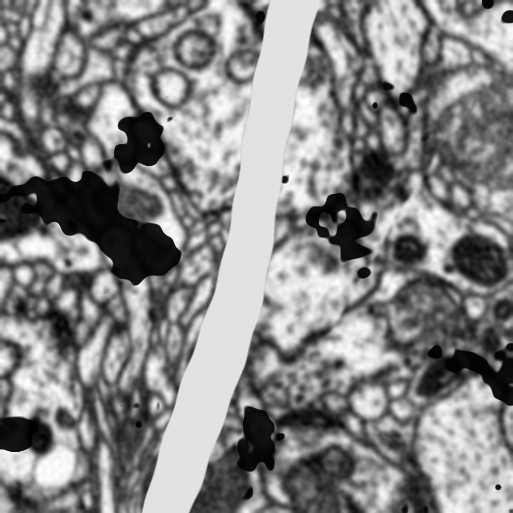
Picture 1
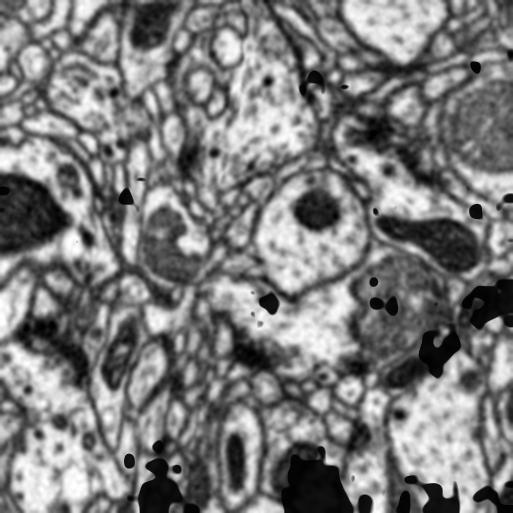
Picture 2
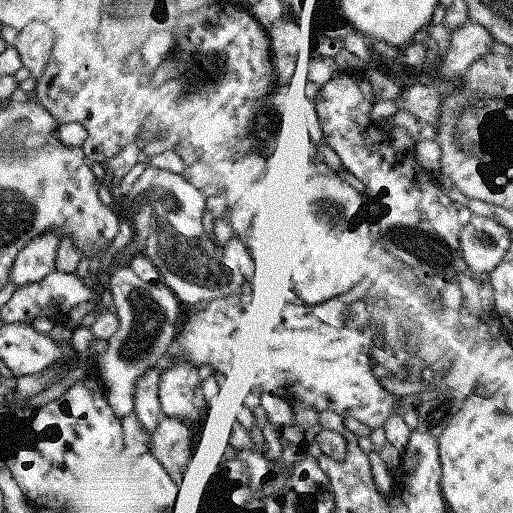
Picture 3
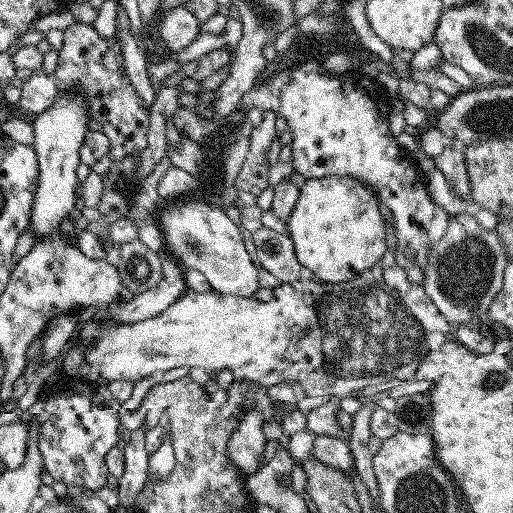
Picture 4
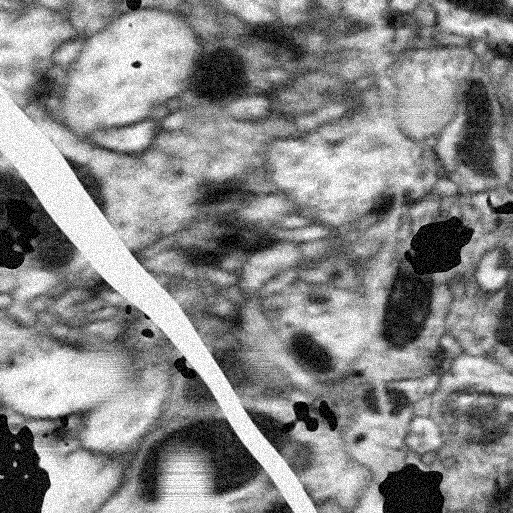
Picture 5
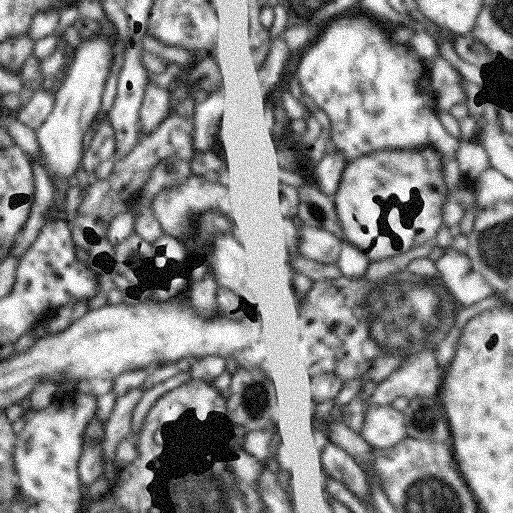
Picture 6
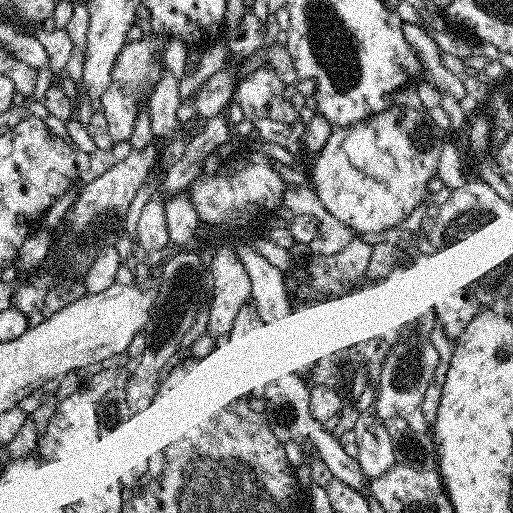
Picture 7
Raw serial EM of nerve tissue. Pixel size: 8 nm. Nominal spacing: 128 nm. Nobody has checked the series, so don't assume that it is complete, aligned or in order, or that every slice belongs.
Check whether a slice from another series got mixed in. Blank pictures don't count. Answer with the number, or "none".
5

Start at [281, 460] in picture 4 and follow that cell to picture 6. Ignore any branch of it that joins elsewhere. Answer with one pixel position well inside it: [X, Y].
[278, 504]

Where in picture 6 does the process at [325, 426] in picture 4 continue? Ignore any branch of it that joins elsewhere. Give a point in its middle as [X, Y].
[338, 432]

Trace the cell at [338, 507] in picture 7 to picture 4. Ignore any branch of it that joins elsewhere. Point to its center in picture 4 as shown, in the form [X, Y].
[334, 453]

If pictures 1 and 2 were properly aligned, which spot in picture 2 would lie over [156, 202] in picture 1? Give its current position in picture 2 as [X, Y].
[163, 210]

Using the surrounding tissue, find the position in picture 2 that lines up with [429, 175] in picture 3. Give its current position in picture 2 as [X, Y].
[448, 174]

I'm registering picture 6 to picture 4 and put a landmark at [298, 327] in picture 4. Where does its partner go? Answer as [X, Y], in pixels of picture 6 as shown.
[327, 323]

